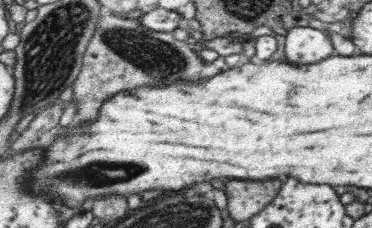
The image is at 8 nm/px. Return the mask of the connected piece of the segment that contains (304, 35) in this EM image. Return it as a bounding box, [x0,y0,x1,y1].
[283,27,332,64]

